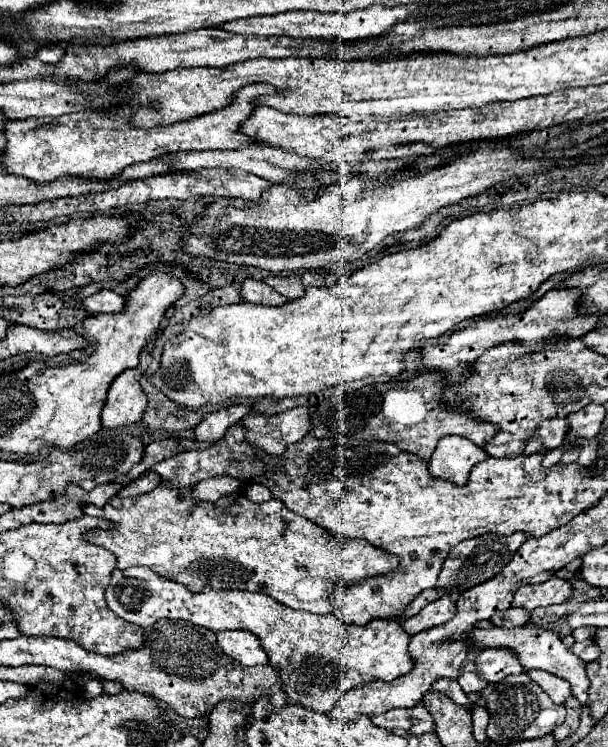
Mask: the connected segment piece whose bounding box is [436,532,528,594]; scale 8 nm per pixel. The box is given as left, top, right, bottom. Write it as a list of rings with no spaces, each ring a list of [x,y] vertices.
[[[514,532],[508,536],[502,534],[482,534],[476,538],[468,538],[464,542],[460,542],[458,546],[454,546],[452,552],[448,552],[442,570],[440,570],[440,578],[436,582],[436,588],[442,588],[446,594],[450,594],[454,588],[456,590],[468,590],[480,582],[490,580],[492,576],[496,576],[516,554],[516,550],[520,548],[520,544],[526,542],[526,534],[524,532]]]

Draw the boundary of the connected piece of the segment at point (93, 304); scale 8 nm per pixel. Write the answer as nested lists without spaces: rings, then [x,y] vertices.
[[[100,290],[88,298],[82,300],[84,310],[88,314],[100,314],[100,312],[120,312],[124,308],[124,296],[116,294],[114,290]]]

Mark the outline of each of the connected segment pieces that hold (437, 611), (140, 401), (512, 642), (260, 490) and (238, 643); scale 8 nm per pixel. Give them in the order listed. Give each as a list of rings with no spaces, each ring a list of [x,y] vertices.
[[[442,596],[442,598],[438,598],[436,602],[432,602],[432,604],[428,604],[426,608],[422,608],[416,616],[406,618],[404,624],[402,624],[402,628],[404,628],[404,632],[408,632],[410,636],[412,636],[412,634],[418,634],[418,632],[422,632],[422,630],[426,630],[426,628],[432,628],[432,626],[438,626],[438,624],[448,622],[448,612],[450,612],[450,610],[454,612],[454,606],[448,604],[448,596]]]
[[[150,342],[142,356],[138,368],[122,372],[110,386],[106,394],[106,404],[102,410],[102,428],[120,428],[130,426],[142,420],[144,408],[146,408],[146,394],[142,392],[138,380],[146,372],[150,364],[150,352],[154,348],[154,342]]]
[[[536,628],[474,630],[472,634],[468,634],[468,640],[476,642],[476,646],[482,646],[482,648],[494,648],[494,646],[508,646],[508,648],[512,648],[518,654],[518,658],[520,658],[520,662],[522,662],[522,666],[526,670],[532,670],[532,668],[546,670],[546,672],[550,672],[550,674],[570,682],[572,692],[578,698],[578,702],[582,706],[588,706],[590,680],[588,680],[588,674],[586,674],[586,664],[580,658],[576,658],[568,648],[564,648],[564,644],[560,642],[560,638],[558,638],[558,634],[554,630],[536,630]]]
[[[252,484],[250,488],[244,490],[244,494],[254,500],[254,502],[264,502],[264,500],[270,500],[272,498],[272,492],[266,484]]]
[[[232,630],[232,632],[216,632],[216,638],[220,648],[240,664],[244,666],[268,664],[268,654],[254,634],[246,630]]]

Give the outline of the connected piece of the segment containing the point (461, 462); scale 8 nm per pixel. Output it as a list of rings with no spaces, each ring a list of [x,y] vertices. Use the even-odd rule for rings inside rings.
[[[444,436],[428,462],[428,472],[432,478],[466,486],[472,468],[486,458],[488,454],[484,448],[478,448],[472,440],[462,436]]]

